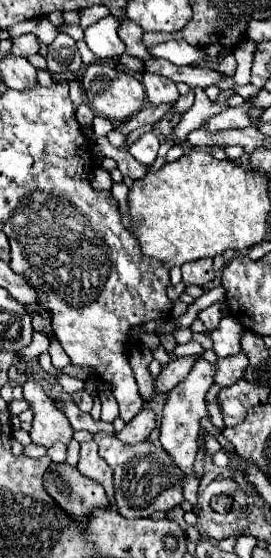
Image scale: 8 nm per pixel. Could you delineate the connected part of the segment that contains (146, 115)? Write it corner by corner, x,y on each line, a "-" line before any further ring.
171,104
171,106
147,106
147,108
143,108
141,112
137,112
135,116
131,116
131,118
119,128
119,132
121,132
121,134
127,134
127,132
131,132
131,130
143,126
143,124
155,124
155,122
159,122
171,108
173,108
173,104

